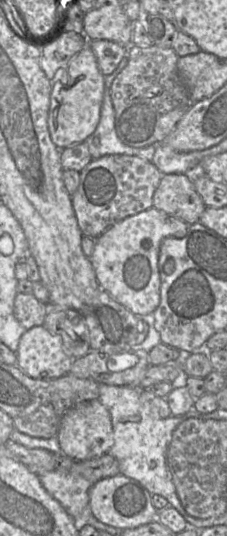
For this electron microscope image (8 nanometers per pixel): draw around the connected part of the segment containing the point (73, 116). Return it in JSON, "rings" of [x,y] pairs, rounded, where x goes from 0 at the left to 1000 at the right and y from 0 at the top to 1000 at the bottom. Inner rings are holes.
{"rings":[[[392,84],[335,101],[251,146],[229,149],[211,241],[233,267],[260,278],[361,267],[419,244],[441,226],[458,153],[463,142]]]}

